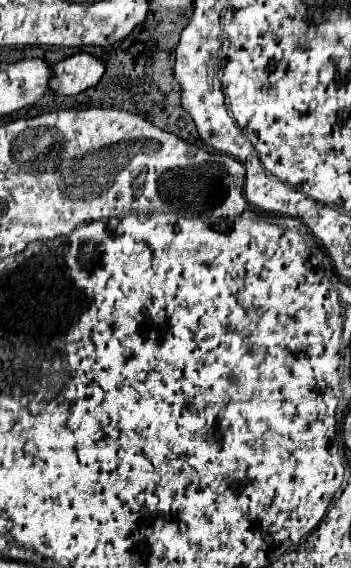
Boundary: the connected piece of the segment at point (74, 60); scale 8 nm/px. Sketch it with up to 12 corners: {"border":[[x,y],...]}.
{"border":[[88,53],[52,67],[48,89],[78,95],[94,87],[104,63]]}

